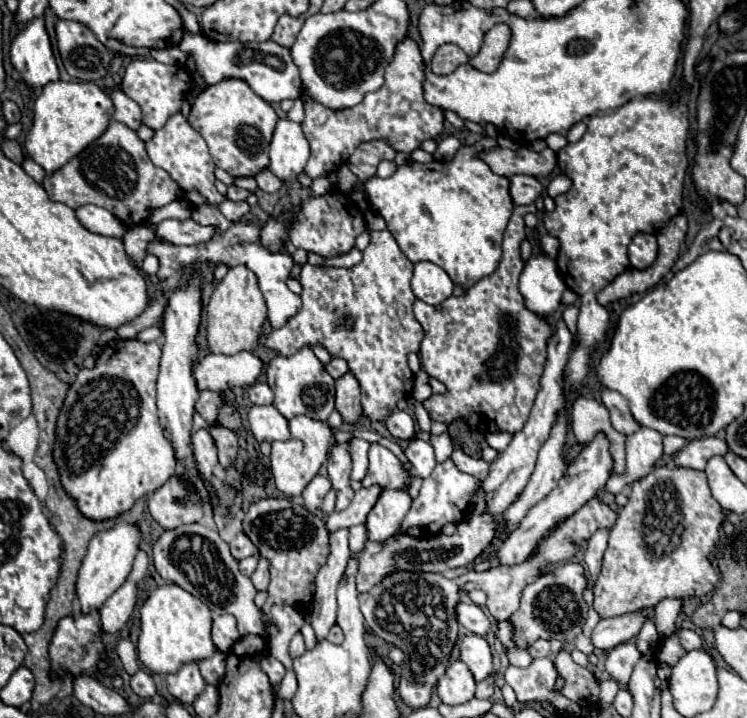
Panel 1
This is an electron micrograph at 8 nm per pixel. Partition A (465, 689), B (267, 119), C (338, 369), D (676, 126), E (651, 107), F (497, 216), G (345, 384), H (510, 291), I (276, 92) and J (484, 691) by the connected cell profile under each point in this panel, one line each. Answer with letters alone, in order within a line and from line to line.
A
B
C
D E
F
G
H
I
J

